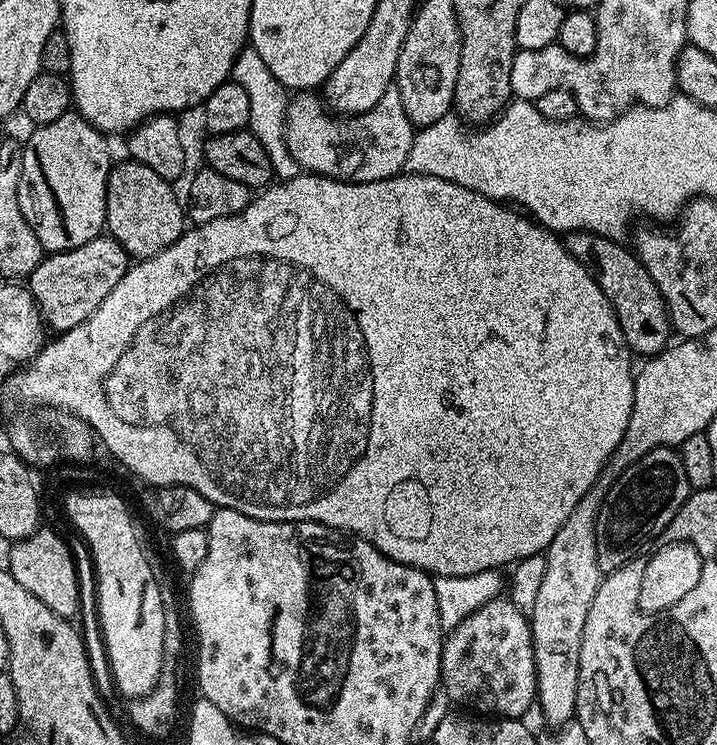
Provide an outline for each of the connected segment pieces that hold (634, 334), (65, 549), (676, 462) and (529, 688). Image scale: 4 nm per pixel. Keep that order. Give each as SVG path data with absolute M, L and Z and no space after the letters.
M569 232L563 237L563 242L571 256L588 268L598 282L602 294L606 294L618 318L618 326L622 326L622 334L629 350L637 357L651 358L669 347L674 329L666 302L658 286L654 286L654 278L650 278L646 266L642 266L629 245L627 248L627 243L605 236L595 236L589 232Z
M47 526L37 528L36 533L26 540L17 540L8 552L6 567L14 582L26 586L42 606L48 606L54 614L63 618L77 615L80 606L80 591L76 577L76 563L72 560L72 549L69 541L63 540Z
M655 448L650 450L634 466L630 466L614 482L614 486L606 494L602 502L602 510L598 510L598 522L596 523L596 545L598 546L598 566L601 573L607 574L626 566L631 560L637 559L640 547L647 542L651 536L663 537L666 526L678 514L689 496L693 493L690 482L686 482L686 470L682 470L679 451L670 448Z
M491 600L447 633L440 679L443 695L453 705L461 704L461 709L501 720L519 720L527 717L531 708L533 711L537 698L532 625L516 601Z

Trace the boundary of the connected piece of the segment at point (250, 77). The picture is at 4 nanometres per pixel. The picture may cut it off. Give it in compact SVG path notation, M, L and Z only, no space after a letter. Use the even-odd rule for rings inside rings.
M245 46L238 54L234 79L238 86L246 90L246 94L250 94L252 120L248 124L247 131L252 132L254 138L258 138L258 142L262 142L263 148L266 149L266 158L270 158L273 177L281 181L293 180L298 174L298 169L284 137L284 114L288 111L289 93L282 86L282 82L278 82L278 78L270 74L270 69L266 67L266 62L262 62L258 50L250 46Z

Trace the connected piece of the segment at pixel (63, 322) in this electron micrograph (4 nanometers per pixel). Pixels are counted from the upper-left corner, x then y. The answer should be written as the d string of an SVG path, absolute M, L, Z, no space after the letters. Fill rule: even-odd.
M101 234L74 250L45 255L42 263L26 277L26 287L32 292L41 320L59 334L86 322L98 310L102 298L122 282L129 267L128 251L111 236Z

